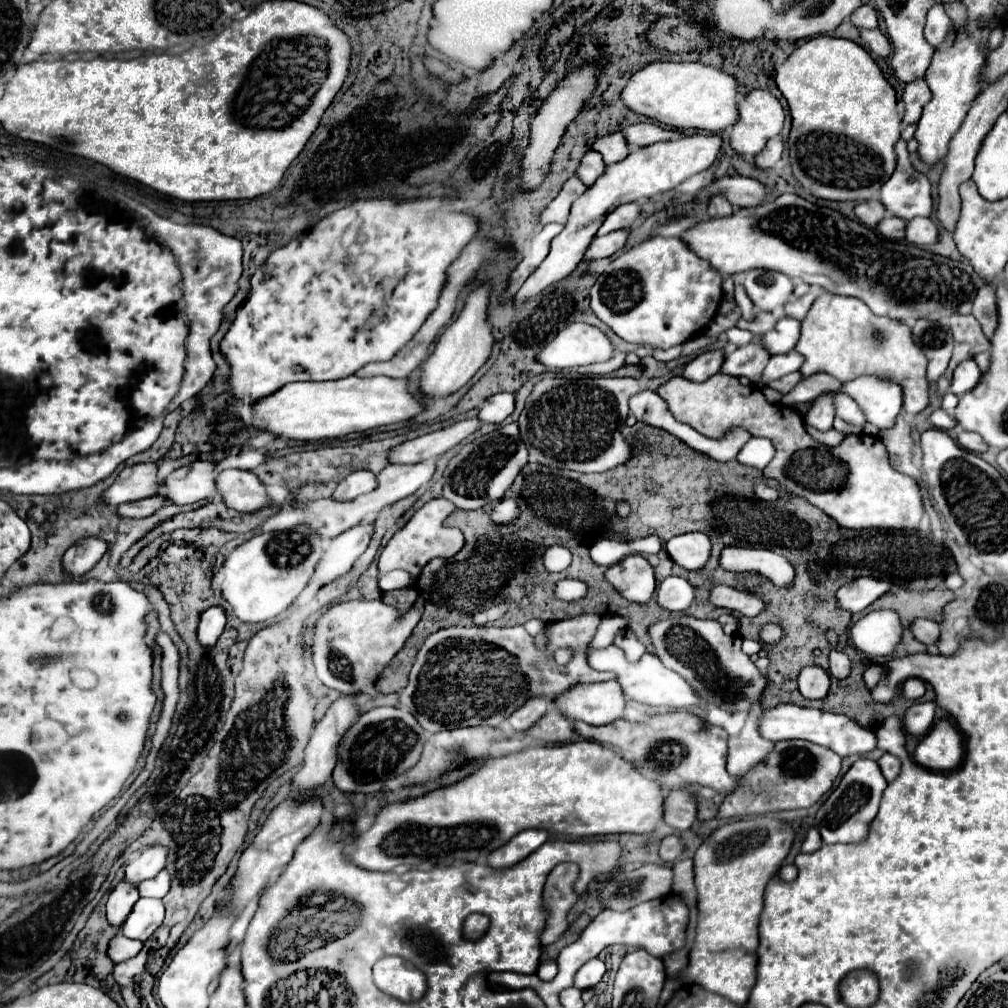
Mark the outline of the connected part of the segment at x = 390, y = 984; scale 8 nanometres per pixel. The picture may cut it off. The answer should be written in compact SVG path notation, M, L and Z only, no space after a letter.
M382 957L374 965L376 987L404 1003L418 1001L426 993L426 975L402 957Z

